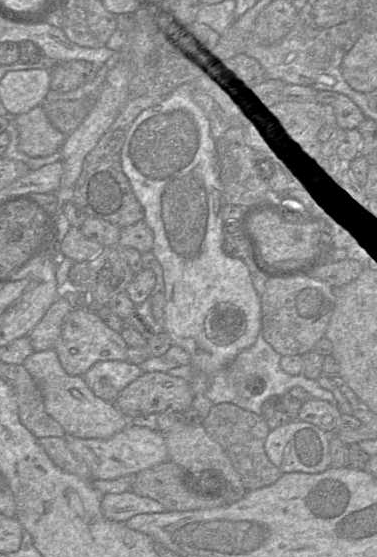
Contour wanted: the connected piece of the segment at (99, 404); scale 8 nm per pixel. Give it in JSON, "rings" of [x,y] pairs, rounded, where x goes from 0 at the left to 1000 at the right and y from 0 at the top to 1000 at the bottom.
{"rings":[[[146,628],[90,630],[58,655],[103,691],[122,741],[167,767],[178,781],[284,788],[347,761],[300,724],[257,713],[231,693],[220,675],[180,673]]]}

